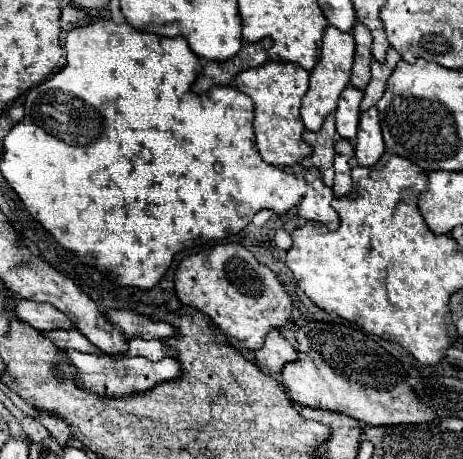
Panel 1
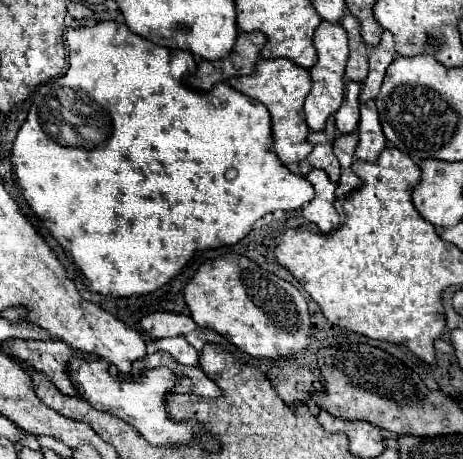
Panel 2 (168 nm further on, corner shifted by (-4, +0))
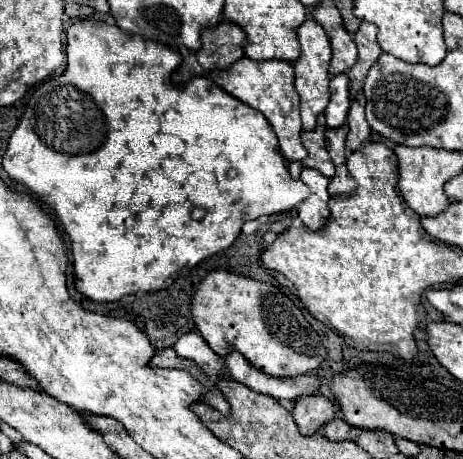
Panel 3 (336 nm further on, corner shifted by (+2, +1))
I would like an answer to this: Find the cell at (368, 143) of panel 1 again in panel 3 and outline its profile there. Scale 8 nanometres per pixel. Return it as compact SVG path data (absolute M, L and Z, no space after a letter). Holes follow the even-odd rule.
M355 99L351 103L349 115L347 115L347 125L349 125L349 135L347 135L347 147L351 151L361 149L367 141L373 139L373 131L365 119L365 105L361 99Z

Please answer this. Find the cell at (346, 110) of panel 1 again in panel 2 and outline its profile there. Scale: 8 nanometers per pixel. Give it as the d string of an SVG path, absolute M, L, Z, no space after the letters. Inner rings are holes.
M347 82L345 84L343 104L335 114L335 126L343 134L357 130L357 124L359 124L359 90L361 90L359 82Z

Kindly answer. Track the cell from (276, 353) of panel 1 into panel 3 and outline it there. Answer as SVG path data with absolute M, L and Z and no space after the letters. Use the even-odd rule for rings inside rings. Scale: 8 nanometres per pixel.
M313 393L309 397L295 399L293 407L291 407L291 415L293 415L299 431L303 435L311 435L321 425L325 425L327 421L331 421L335 417L335 409L327 397Z

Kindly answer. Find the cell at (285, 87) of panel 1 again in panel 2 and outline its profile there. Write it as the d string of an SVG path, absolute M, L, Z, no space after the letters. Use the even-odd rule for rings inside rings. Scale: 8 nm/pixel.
M261 58L255 64L253 74L229 78L227 84L231 84L235 90L239 90L245 96L259 100L267 106L267 110L271 112L271 122L273 122L273 148L283 164L301 162L303 158L307 158L311 154L313 146L307 142L309 126L307 126L305 114L303 114L303 102L311 90L311 76L305 68L293 64L291 60L285 60L285 58L273 58L273 60Z

